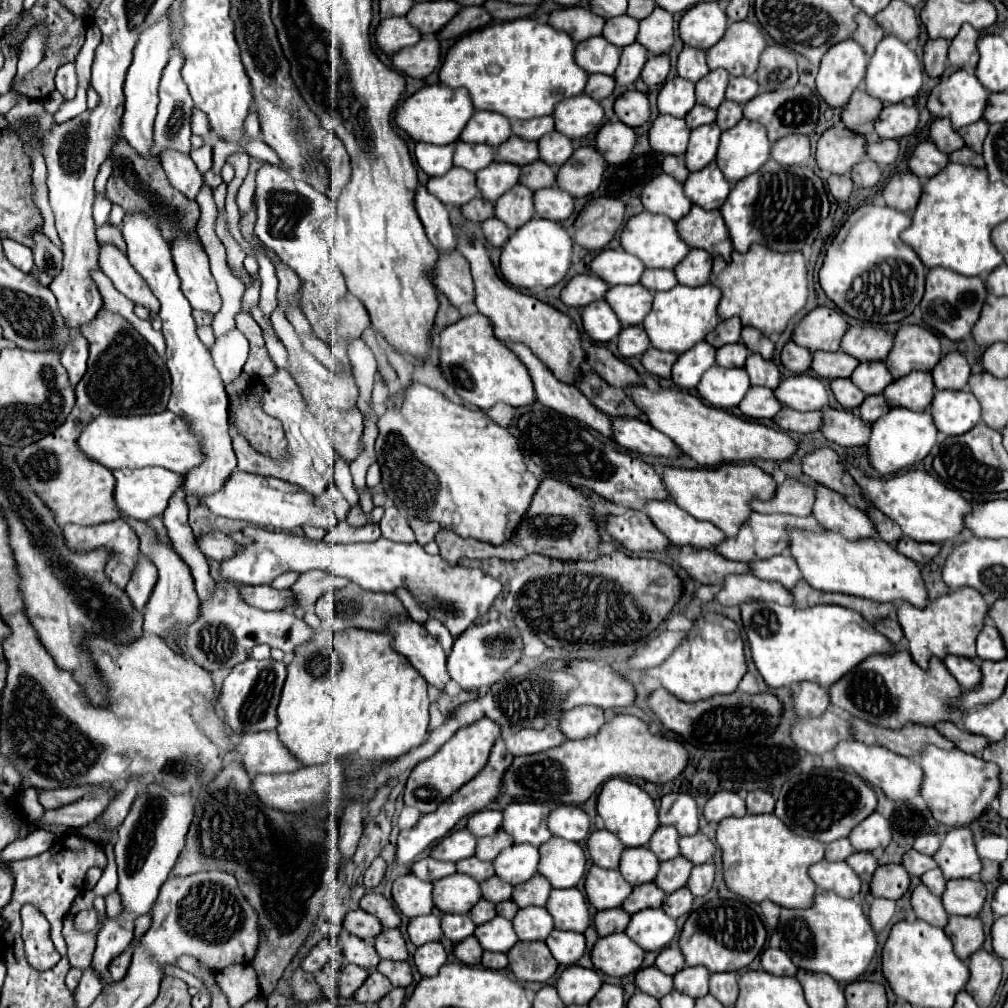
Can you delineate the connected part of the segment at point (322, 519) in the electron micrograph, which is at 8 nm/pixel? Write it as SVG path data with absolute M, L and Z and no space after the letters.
M239 470L231 472L231 476L227 478L227 484L223 484L223 490L211 496L203 496L201 504L207 506L217 516L225 516L231 520L243 520L243 522L263 526L263 528L293 530L303 524L313 524L323 530L331 530L337 524L335 516L319 508L315 504L315 498L311 498L311 494L307 494L299 486L293 486L279 478L269 478L269 476L259 476L259 474L239 472Z

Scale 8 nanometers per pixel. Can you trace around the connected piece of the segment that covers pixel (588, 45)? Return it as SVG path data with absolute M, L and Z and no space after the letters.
M595 36L591 40L583 40L577 44L575 50L575 62L587 72L587 74L615 74L619 66L621 50L613 44L609 44L603 36Z

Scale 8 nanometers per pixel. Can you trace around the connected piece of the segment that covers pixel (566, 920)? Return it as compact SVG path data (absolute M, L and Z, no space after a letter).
M577 888L553 890L547 910L553 916L557 930L585 932L589 926L589 908L585 896Z

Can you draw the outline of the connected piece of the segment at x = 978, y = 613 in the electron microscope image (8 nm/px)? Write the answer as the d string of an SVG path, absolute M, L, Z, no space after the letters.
M957 588L935 598L933 602L927 602L925 608L917 608L909 602L903 602L897 608L897 622L909 642L909 652L913 662L921 668L927 668L927 660L931 656L945 658L947 654L955 654L955 656L975 658L975 638L983 628L985 614L987 614L987 604L977 590Z

